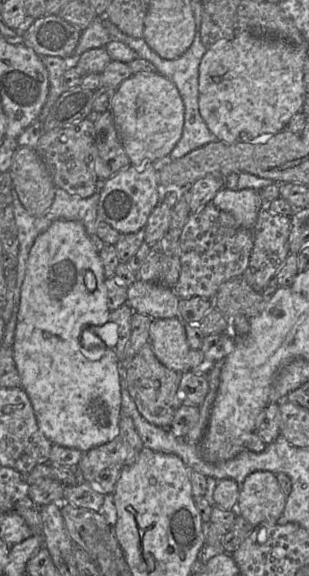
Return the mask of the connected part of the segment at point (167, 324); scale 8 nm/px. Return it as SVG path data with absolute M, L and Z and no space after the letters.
M180 318L153 319L150 327L149 342L156 357L164 366L180 374L189 371L188 354L191 349L187 342L185 324Z

